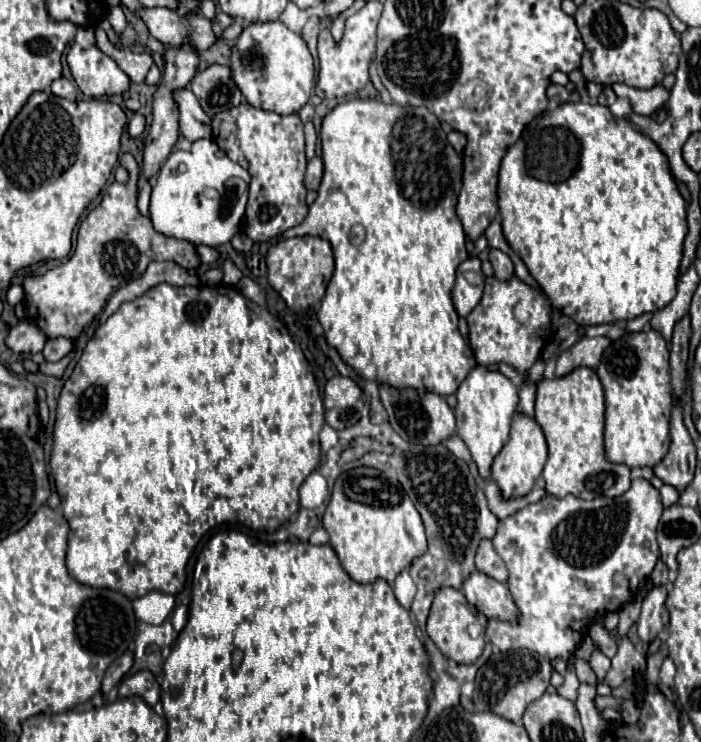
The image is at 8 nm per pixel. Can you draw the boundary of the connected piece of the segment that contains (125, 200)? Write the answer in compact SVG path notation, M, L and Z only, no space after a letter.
M130 154L120 158L120 164L128 168L128 184L110 184L102 202L82 220L76 238L74 256L68 262L48 270L42 276L24 278L24 312L26 320L34 322L50 340L62 336L76 340L80 332L94 320L104 308L108 296L122 284L140 278L152 260L174 260L186 270L196 270L200 258L196 246L186 240L166 238L152 228L148 216L142 216L136 206L138 198L138 172L140 166Z

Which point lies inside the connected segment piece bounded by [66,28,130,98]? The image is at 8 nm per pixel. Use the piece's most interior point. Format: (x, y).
(96, 74)

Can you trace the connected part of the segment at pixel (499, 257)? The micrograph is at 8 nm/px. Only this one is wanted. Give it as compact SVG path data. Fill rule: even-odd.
M490 250L490 258L488 258L494 266L494 276L498 276L498 280L510 280L514 276L514 264L508 258L508 254L500 252L500 250Z

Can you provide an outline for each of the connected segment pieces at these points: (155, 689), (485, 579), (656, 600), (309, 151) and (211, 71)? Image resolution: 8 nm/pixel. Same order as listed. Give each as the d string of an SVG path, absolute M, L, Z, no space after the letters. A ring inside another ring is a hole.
M142 670L142 672L126 676L118 686L118 694L120 696L140 696L150 706L156 706L160 700L160 684L156 682L150 670Z
M476 570L464 582L462 592L468 598L468 602L486 618L506 620L506 622L518 620L518 608L510 596L510 590L506 584L496 582L494 578Z
M654 586L642 602L642 612L636 626L638 638L644 644L650 644L658 636L658 632L668 624L668 610L664 608L664 602L666 602L664 586Z
M308 121L306 124L304 124L304 135L306 142L306 158L311 159L316 155L314 150L317 141L317 133L311 121Z
M220 64L208 66L206 70L194 76L190 88L208 116L230 110L242 102L242 92L234 84L228 66Z

